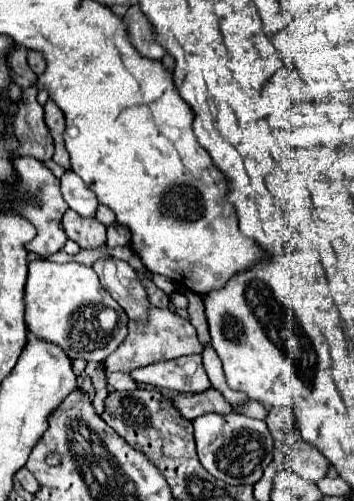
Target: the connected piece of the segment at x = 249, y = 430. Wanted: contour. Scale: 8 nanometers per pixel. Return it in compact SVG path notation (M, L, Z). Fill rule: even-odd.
M206 413L194 419L192 425L200 463L216 479L228 485L254 485L262 477L264 467L272 461L272 437L266 423L260 419L238 413Z

